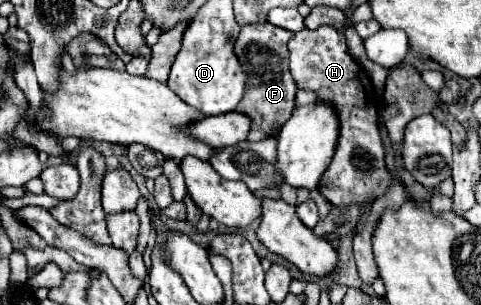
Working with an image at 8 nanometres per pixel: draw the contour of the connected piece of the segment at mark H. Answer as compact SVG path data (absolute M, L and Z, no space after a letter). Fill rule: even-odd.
M319 27L315 31L301 29L289 41L291 75L297 87L311 89L319 101L331 101L341 121L339 145L333 161L319 181L321 195L335 207L359 205L385 195L393 183L393 175L383 161L383 143L377 125L375 89L363 67L349 55L345 35L333 27Z

